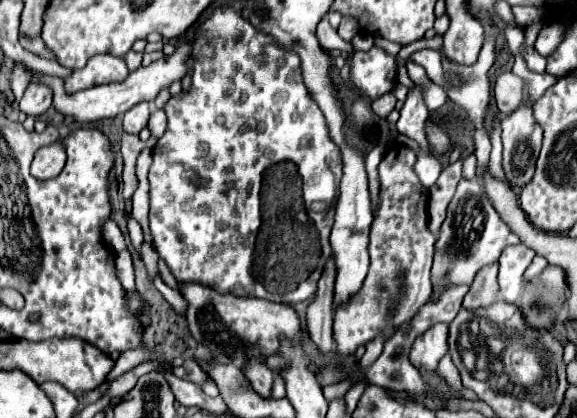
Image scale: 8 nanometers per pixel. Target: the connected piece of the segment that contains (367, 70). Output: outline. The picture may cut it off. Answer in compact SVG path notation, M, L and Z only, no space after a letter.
M378 47L356 51L350 67L350 79L368 99L382 97L396 85L396 59Z

